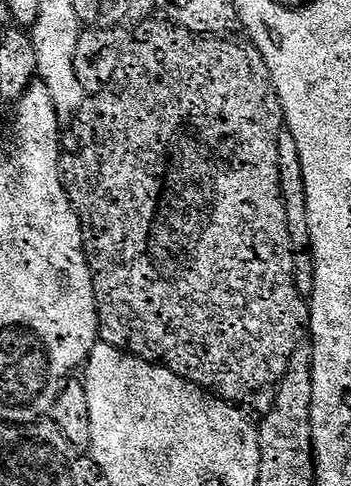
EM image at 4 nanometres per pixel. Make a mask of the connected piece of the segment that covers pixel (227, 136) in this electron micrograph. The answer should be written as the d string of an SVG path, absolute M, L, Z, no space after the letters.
M145 20L131 32L131 39L111 82L103 86L103 90L86 95L83 106L63 136L61 180L73 209L81 219L85 257L93 275L99 336L104 343L122 348L124 352L152 364L161 364L242 410L264 414L276 401L277 388L287 374L289 360L302 347L304 340L306 343L309 326L309 305L306 297L299 294L293 277L294 251L279 182L279 134L283 131L281 103L256 48L232 44L229 38L198 36L172 22L164 23Z

